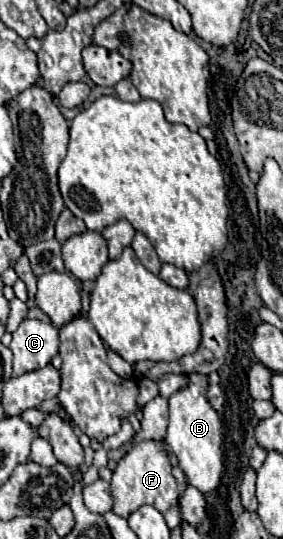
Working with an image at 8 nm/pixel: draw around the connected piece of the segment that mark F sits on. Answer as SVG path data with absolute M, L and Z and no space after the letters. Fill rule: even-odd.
M142 441L138 445L134 445L118 461L118 467L114 469L112 479L110 479L110 495L114 501L112 511L124 519L128 519L130 513L140 509L142 505L152 505L160 513L164 513L172 505L178 503L180 487L178 487L176 479L172 477L172 465L170 465L170 459L160 441Z

